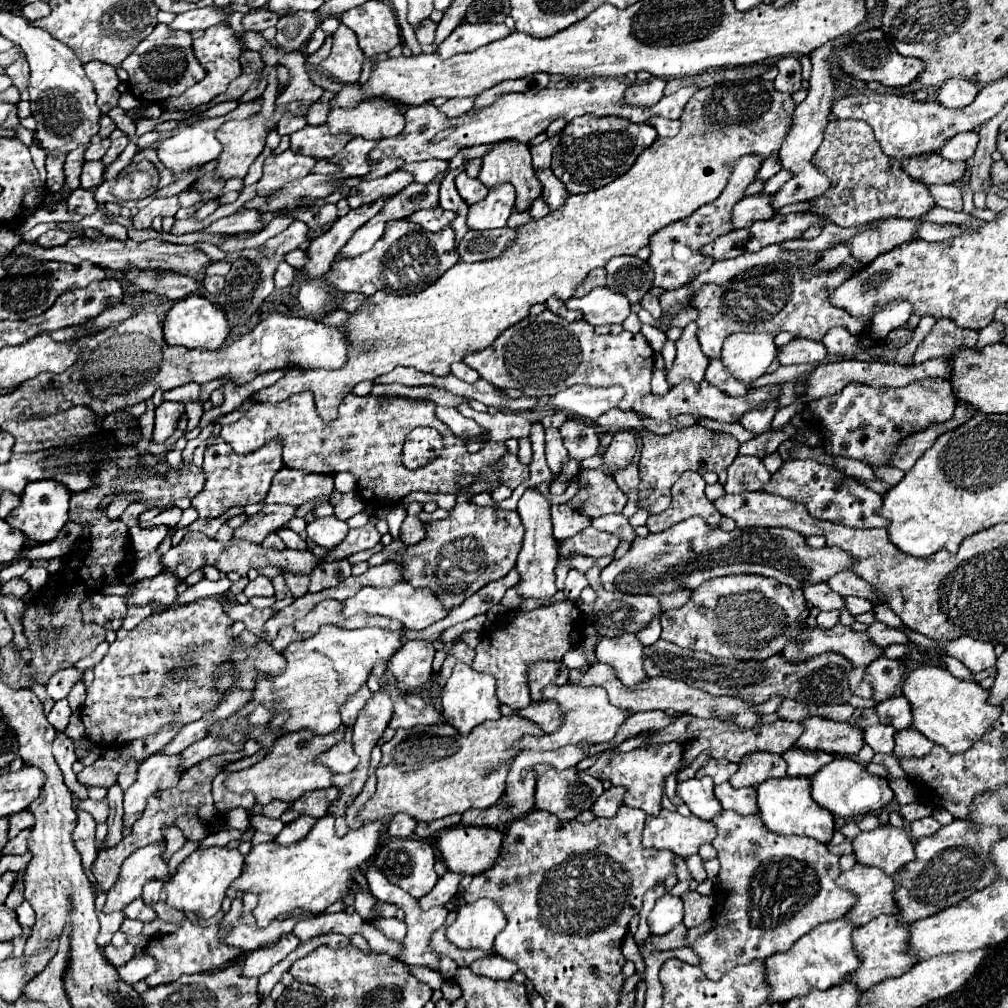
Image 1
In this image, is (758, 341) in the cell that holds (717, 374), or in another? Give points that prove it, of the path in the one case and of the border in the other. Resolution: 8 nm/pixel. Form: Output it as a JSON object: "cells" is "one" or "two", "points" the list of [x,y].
{"cells":"two","points":[[721,357],[722,362],[727,366],[727,369],[731,371],[731,373],[735,375],[737,379],[740,379],[744,384],[747,384],[749,387]]}

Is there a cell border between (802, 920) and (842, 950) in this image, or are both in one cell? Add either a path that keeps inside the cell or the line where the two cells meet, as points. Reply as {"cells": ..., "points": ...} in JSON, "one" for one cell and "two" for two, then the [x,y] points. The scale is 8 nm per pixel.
{"cells":"two","points":[[765,961],[774,954],[789,950],[800,938],[803,938],[816,926],[824,922],[831,922],[832,920],[846,917]]}

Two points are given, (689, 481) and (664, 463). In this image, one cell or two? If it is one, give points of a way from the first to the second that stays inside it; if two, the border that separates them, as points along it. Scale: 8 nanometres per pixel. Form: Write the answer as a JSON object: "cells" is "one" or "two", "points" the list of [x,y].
{"cells":"two","points":[[651,515],[658,515],[661,513],[662,508],[670,507],[672,486],[674,486],[684,472],[697,472],[700,476],[703,476]]}

